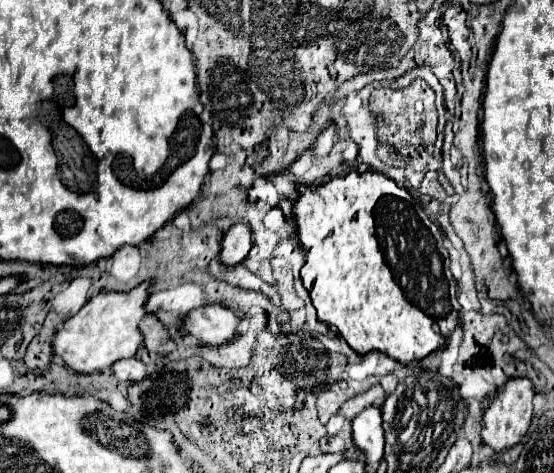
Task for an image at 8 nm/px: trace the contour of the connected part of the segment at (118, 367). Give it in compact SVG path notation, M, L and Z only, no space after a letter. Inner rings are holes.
M136 356L126 358L126 360L118 360L112 366L112 370L118 380L128 380L128 382L140 382L146 376L146 364L142 360L138 360Z

